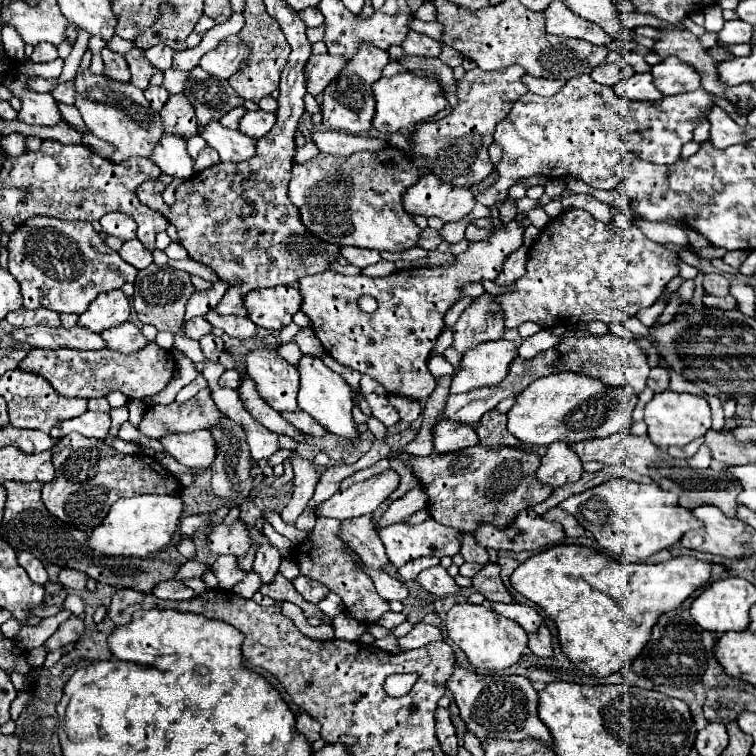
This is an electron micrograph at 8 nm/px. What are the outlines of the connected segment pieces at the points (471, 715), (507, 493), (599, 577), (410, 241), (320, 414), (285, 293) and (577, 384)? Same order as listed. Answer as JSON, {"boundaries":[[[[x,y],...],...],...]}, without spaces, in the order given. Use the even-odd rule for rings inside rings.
{"boundaries":[[[[454,666],[454,674],[448,678],[448,688],[458,704],[466,730],[480,740],[502,738],[522,742],[534,738],[552,748],[554,738],[550,736],[546,724],[542,724],[538,718],[538,692],[532,688],[532,682],[526,676],[482,676]]],[[[470,446],[458,452],[450,452],[450,454],[430,454],[426,458],[414,456],[412,458],[412,470],[416,474],[416,478],[420,480],[422,490],[428,494],[428,512],[430,516],[444,524],[444,526],[452,526],[456,530],[466,530],[466,532],[474,532],[478,530],[480,524],[492,524],[496,528],[508,528],[508,524],[512,524],[512,520],[526,508],[532,508],[534,504],[546,500],[552,492],[550,486],[540,484],[536,478],[536,470],[540,466],[540,456],[532,450],[524,450],[524,448],[486,448],[486,446]]],[[[556,544],[520,564],[510,582],[556,624],[568,660],[586,676],[604,678],[638,658],[658,618],[708,584],[710,568],[712,564],[692,556],[676,556],[660,564],[624,564],[586,546]]],[[[388,144],[378,152],[356,152],[354,156],[330,156],[318,154],[316,158],[304,164],[292,164],[292,180],[290,180],[290,200],[298,206],[302,224],[306,224],[312,236],[318,236],[324,242],[338,246],[356,246],[356,248],[372,248],[372,250],[390,250],[402,252],[418,242],[420,228],[414,218],[404,212],[402,196],[416,182],[418,168],[412,156]]],[[[302,356],[300,364],[298,364],[298,372],[300,372],[298,408],[308,412],[328,432],[356,442],[360,438],[360,432],[358,432],[358,424],[352,418],[352,406],[354,406],[352,392],[350,392],[350,386],[344,382],[344,378],[340,374],[332,372],[328,366],[324,366],[320,358],[312,358],[312,356]]],[[[288,286],[254,290],[244,296],[248,318],[264,330],[282,330],[300,310],[300,292]]],[[[560,372],[534,380],[508,412],[508,430],[526,446],[548,446],[552,442],[574,444],[588,438],[606,438],[632,422],[638,396],[634,388],[606,388],[602,382],[576,372]]]]}

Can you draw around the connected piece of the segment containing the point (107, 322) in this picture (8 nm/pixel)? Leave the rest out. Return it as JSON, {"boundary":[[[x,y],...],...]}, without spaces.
{"boundary":[[[122,290],[102,292],[96,300],[92,300],[90,308],[78,316],[78,326],[100,334],[108,328],[120,326],[128,320],[130,314],[130,300],[124,296]]]}

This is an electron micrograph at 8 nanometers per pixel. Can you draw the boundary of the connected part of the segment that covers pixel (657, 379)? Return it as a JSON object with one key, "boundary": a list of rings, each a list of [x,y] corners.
{"boundary":[[[652,368],[650,376],[648,376],[648,388],[652,388],[656,394],[668,390],[668,382],[670,382],[670,374],[664,368]]]}

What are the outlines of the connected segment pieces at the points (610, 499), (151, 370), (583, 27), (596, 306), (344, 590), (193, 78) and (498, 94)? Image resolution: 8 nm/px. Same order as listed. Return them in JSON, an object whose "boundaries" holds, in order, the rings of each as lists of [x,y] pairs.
{"boundaries":[[[[622,478],[570,496],[560,504],[560,508],[570,512],[604,550],[634,556],[638,560],[646,560],[648,556],[678,544],[688,530],[702,528],[702,522],[692,516],[692,510],[678,504],[678,496],[674,496],[674,492],[666,492],[656,484],[636,484]]],[[[150,342],[144,350],[134,354],[120,354],[108,348],[104,350],[30,350],[28,356],[20,362],[20,370],[34,372],[44,376],[58,394],[68,398],[100,398],[112,390],[120,390],[126,398],[146,398],[154,396],[166,388],[176,370],[174,354],[160,348],[156,342]]],[[[552,2],[548,6],[546,14],[546,32],[554,36],[566,36],[566,38],[580,38],[596,46],[610,46],[610,36],[598,28],[598,24],[590,24],[588,20],[582,20],[566,8],[566,4]]],[[[564,210],[560,216],[552,218],[546,224],[538,240],[530,246],[526,274],[516,280],[514,292],[506,292],[496,298],[502,306],[504,328],[518,328],[522,322],[536,322],[540,328],[554,328],[566,324],[578,326],[588,324],[592,320],[600,320],[606,324],[624,324],[628,318],[636,316],[638,310],[652,306],[664,292],[666,284],[674,276],[678,276],[676,258],[676,252],[654,244],[636,226],[632,226],[630,230],[620,230],[616,224],[604,224],[594,220],[584,210]]],[[[318,518],[314,530],[308,534],[306,542],[294,546],[294,560],[300,568],[302,576],[308,576],[312,580],[318,580],[322,584],[326,584],[330,588],[330,592],[338,594],[342,598],[342,604],[346,608],[346,612],[350,616],[354,616],[356,620],[364,622],[364,624],[374,624],[382,618],[382,614],[386,614],[388,602],[382,600],[372,584],[372,578],[368,574],[364,574],[360,570],[358,564],[354,564],[350,550],[346,548],[346,544],[338,538],[338,530],[340,530],[342,522],[338,522],[336,518]]],[[[200,66],[190,70],[190,82],[184,94],[188,96],[190,104],[194,104],[200,132],[206,124],[218,122],[222,114],[244,104],[244,100],[230,88],[228,80],[218,80]]],[[[506,66],[492,72],[474,68],[466,72],[462,80],[456,80],[456,108],[442,120],[416,124],[408,134],[412,156],[422,156],[428,162],[430,174],[458,188],[472,188],[488,178],[494,170],[488,156],[488,146],[492,144],[496,124],[504,120],[514,106],[514,100],[528,92],[526,84],[522,84],[524,74],[524,68],[518,66]]]]}

